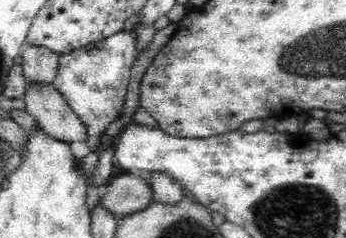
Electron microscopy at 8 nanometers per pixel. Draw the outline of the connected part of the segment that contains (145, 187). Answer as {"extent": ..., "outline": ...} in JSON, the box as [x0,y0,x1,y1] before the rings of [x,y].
{"extent":[100,171,154,217],"outline":[[[119,171],[109,180],[100,199],[113,216],[125,217],[143,211],[154,202],[153,188],[143,177]]]}

